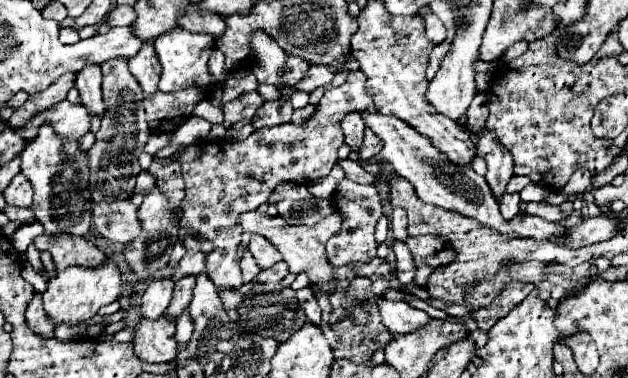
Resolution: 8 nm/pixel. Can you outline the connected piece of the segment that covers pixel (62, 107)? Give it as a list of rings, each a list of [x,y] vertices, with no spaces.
[[[60,101],[54,107],[36,113],[24,127],[16,129],[18,135],[26,141],[32,141],[38,135],[40,125],[52,125],[62,141],[78,141],[90,131],[88,115],[84,105],[72,105],[70,101]]]

